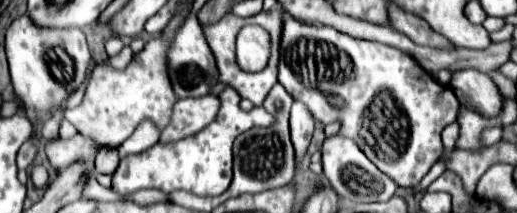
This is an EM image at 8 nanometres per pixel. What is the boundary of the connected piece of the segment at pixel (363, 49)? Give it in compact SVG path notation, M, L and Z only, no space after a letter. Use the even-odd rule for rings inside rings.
M287 17L283 23L279 83L293 99L305 103L313 119L317 119L319 123L329 125L333 121L339 121L339 135L353 139L361 147L361 151L365 151L365 155L373 159L373 163L377 163L377 167L385 171L385 175L389 175L399 187L419 185L433 163L445 153L441 131L457 119L459 111L455 93L449 87L437 83L429 73L421 71L421 67L417 67L417 63L403 51L383 43L353 39L331 27L305 25L301 21L295 21L293 17ZM371 107L381 107L381 121L377 121Z

